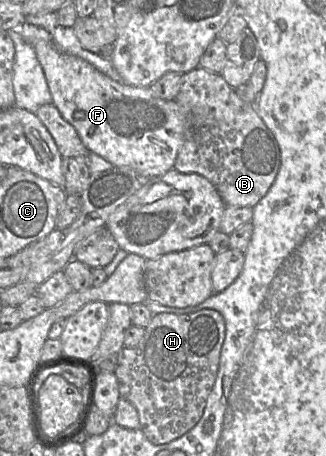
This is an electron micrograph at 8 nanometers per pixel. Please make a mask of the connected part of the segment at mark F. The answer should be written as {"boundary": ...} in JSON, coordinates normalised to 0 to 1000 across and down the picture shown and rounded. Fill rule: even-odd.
{"boundary":[[[153,90],[101,96],[156,204],[160,228],[239,292],[258,320],[353,366],[396,366],[451,388],[485,388],[534,371],[540,344],[589,281],[589,257],[537,221],[482,215],[457,191],[414,191],[356,180],[279,140],[178,107]]]}

